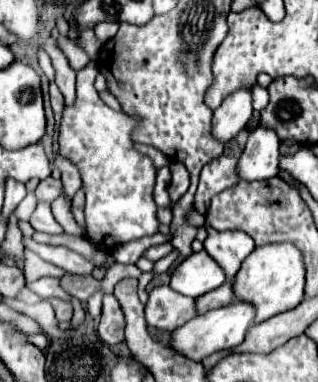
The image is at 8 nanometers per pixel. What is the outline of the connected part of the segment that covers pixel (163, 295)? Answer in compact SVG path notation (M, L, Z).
M168 285L156 287L146 303L148 325L164 331L174 331L182 327L186 321L194 319L196 315L196 299L180 295L172 291Z

